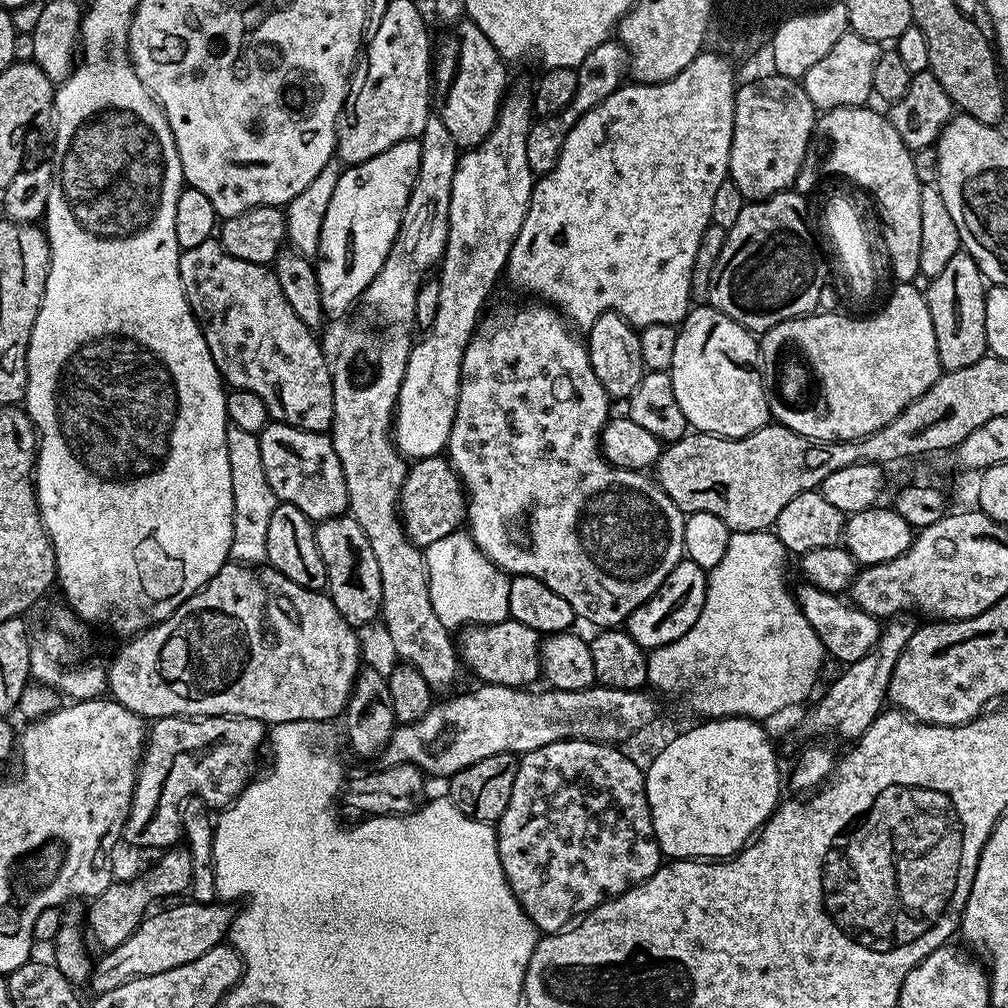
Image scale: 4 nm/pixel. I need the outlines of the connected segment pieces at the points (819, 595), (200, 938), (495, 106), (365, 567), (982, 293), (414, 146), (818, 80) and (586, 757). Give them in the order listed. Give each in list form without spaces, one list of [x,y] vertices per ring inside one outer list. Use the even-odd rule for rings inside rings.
[[[801,583],[801,588],[795,589],[796,603],[806,614],[806,620],[818,634],[825,653],[836,660],[841,660],[841,665],[847,666],[860,660],[875,646],[880,638],[882,624],[877,617],[861,608],[850,606],[847,599],[841,598],[837,593],[818,590],[812,584]],[[845,600],[845,601],[844,601]]]
[[[224,902],[187,903],[176,904],[173,908],[164,908],[161,912],[153,911],[145,915],[140,925],[130,934],[130,938],[122,942],[122,946],[107,949],[101,955],[104,957],[93,963],[92,974],[86,981],[87,987],[92,987],[93,993],[101,996],[110,990],[118,990],[118,986],[134,979],[135,976],[162,974],[162,970],[174,970],[174,966],[186,966],[186,962],[202,958],[206,950],[221,944],[232,926],[233,909],[228,909],[231,907]]]
[[[464,18],[459,21],[440,40],[440,49],[434,52],[434,112],[439,116],[442,126],[450,130],[450,138],[454,138],[457,149],[471,150],[477,148],[494,126],[500,113],[500,106],[506,99],[508,88],[508,72],[500,52],[494,50],[490,38],[478,30],[473,20]]]
[[[345,514],[319,521],[315,529],[318,554],[322,554],[322,562],[326,562],[326,578],[328,579],[326,595],[332,600],[332,605],[336,607],[338,614],[342,614],[344,621],[353,626],[368,624],[372,619],[377,619],[382,606],[382,573],[378,571],[378,561],[374,559],[374,550],[370,550],[370,538],[366,538],[362,526],[358,526],[358,522],[351,514]]]
[[[959,251],[954,254],[954,258],[950,258],[950,262],[942,269],[942,274],[931,277],[929,288],[926,288],[926,299],[928,309],[930,310],[930,322],[934,322],[934,338],[938,346],[938,358],[940,359],[940,367],[944,370],[953,368],[965,368],[974,362],[978,362],[988,352],[988,343],[986,342],[986,281],[984,275],[980,272],[980,267],[974,262],[974,258],[966,251]]]
[[[403,140],[361,164],[345,167],[331,195],[314,255],[325,317],[344,316],[374,282],[400,229],[402,214],[418,174],[420,141]]]
[[[846,31],[826,58],[810,66],[802,78],[806,94],[813,108],[831,110],[834,108],[859,108],[869,103],[874,82],[874,62],[878,62],[882,48],[877,41],[862,38],[854,31]]]
[[[569,738],[550,742],[538,750],[530,750],[519,757],[518,778],[514,778],[514,790],[510,790],[510,802],[502,814],[502,818],[495,825],[494,835],[498,846],[498,858],[500,869],[506,874],[510,890],[518,898],[522,910],[534,922],[537,930],[544,934],[561,931],[573,922],[583,918],[591,908],[596,908],[603,900],[613,900],[634,885],[641,884],[646,878],[650,878],[660,869],[662,853],[652,825],[652,815],[648,805],[648,795],[644,789],[643,767],[639,768],[624,752],[619,752],[619,747],[599,740],[578,740]]]

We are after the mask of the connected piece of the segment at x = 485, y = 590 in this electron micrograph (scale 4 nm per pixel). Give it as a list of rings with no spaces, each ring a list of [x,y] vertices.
[[[457,530],[446,534],[446,538],[438,538],[438,542],[423,549],[423,554],[428,567],[430,598],[436,604],[436,613],[444,628],[460,630],[465,627],[466,622],[495,622],[509,619],[509,573],[503,572],[472,541],[467,531]]]

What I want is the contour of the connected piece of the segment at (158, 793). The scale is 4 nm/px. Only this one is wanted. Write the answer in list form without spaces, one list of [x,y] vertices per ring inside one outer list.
[[[162,716],[153,724],[146,732],[144,755],[136,770],[132,805],[122,833],[123,840],[143,850],[172,846],[181,839],[177,809],[190,797],[200,796],[212,810],[227,808],[253,779],[256,755],[266,744],[266,726],[258,718]]]

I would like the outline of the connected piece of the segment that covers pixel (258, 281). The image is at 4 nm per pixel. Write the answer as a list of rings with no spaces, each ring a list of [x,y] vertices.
[[[213,238],[202,242],[199,246],[185,248],[180,253],[180,281],[182,290],[186,294],[186,302],[206,338],[206,346],[210,346],[210,354],[214,358],[214,366],[218,366],[220,375],[225,385],[233,389],[253,392],[265,403],[269,417],[277,424],[289,424],[298,430],[307,432],[327,433],[332,426],[332,415],[334,414],[334,390],[332,389],[332,368],[330,360],[324,357],[324,352],[320,349],[320,344],[316,341],[317,333],[308,328],[294,314],[294,309],[290,307],[290,302],[286,302],[286,294],[282,294],[282,286],[278,286],[278,278],[275,271],[269,265],[255,264],[254,262],[242,262],[242,258],[234,258],[234,254],[226,254],[226,250],[220,245],[219,239]]]

